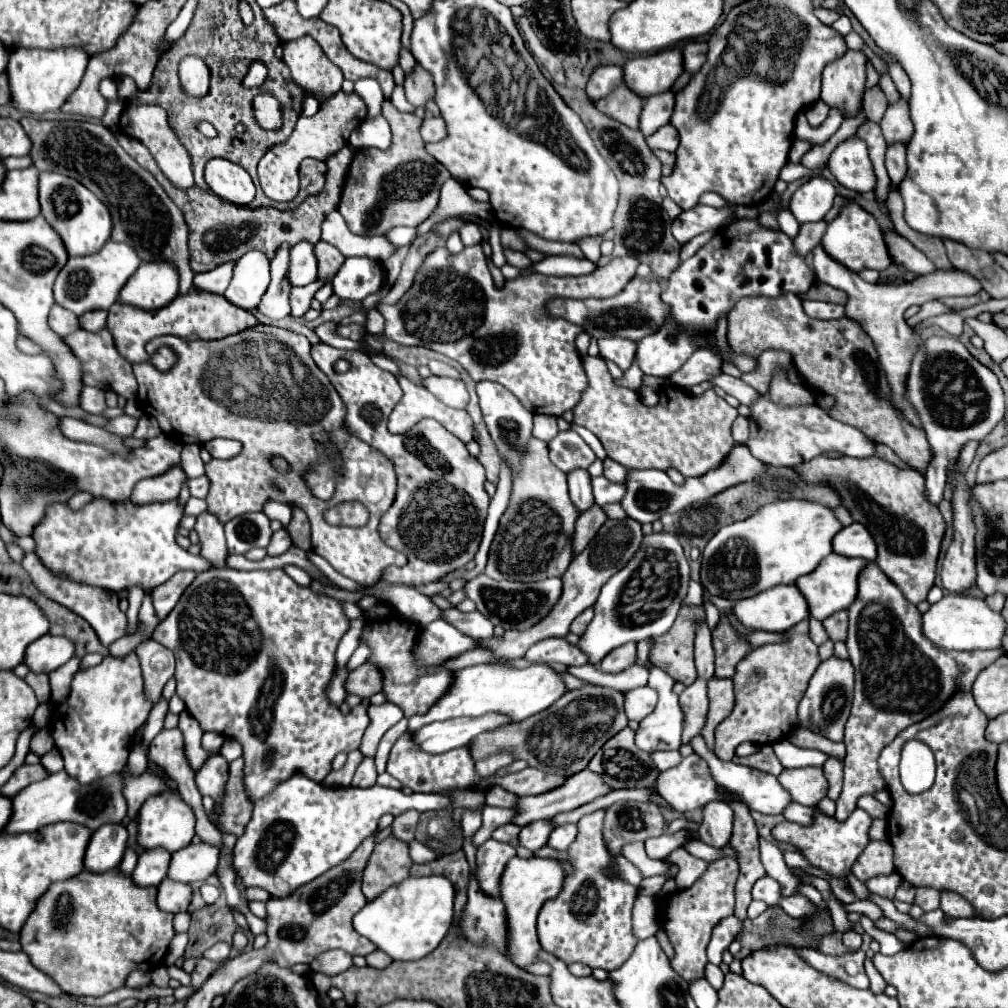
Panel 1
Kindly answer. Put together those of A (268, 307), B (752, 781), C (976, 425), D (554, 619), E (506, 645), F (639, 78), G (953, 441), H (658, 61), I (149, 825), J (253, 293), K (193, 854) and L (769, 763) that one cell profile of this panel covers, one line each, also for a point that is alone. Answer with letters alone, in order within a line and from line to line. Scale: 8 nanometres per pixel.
A
B
C G
D E
F H
I
J
K
L

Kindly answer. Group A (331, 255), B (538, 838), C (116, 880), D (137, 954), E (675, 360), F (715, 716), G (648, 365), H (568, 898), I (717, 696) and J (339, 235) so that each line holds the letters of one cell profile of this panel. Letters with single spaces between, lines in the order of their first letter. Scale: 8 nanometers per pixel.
A
B
C D
E G
F I
H
J

